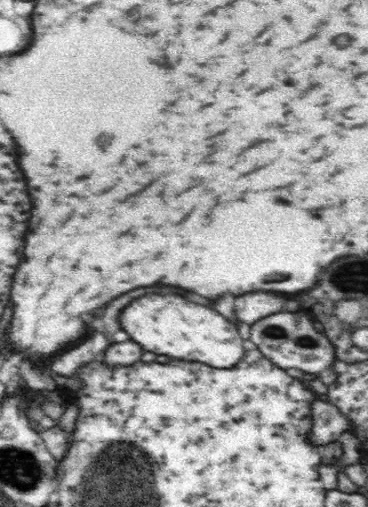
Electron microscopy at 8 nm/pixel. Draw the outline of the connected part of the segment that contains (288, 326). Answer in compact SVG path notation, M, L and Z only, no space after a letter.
M282 312L282 314L274 314L268 316L264 320L258 320L252 328L250 328L250 340L262 350L262 354L266 358L270 358L276 366L288 370L288 368L298 368L310 374L318 374L324 368L328 370L334 360L334 348L332 343L328 342L328 338L324 338L322 334L318 334L314 330L314 324L310 322L308 316L300 314L300 312Z

